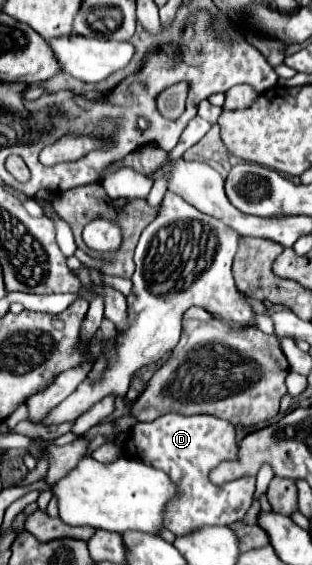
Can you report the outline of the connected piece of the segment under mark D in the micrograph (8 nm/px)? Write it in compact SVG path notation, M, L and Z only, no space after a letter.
M162 415L152 423L136 423L124 441L124 455L164 471L174 487L176 497L164 507L164 527L174 535L186 535L202 525L230 525L240 521L254 501L254 477L214 485L208 479L212 467L234 461L238 455L236 427L214 415Z

